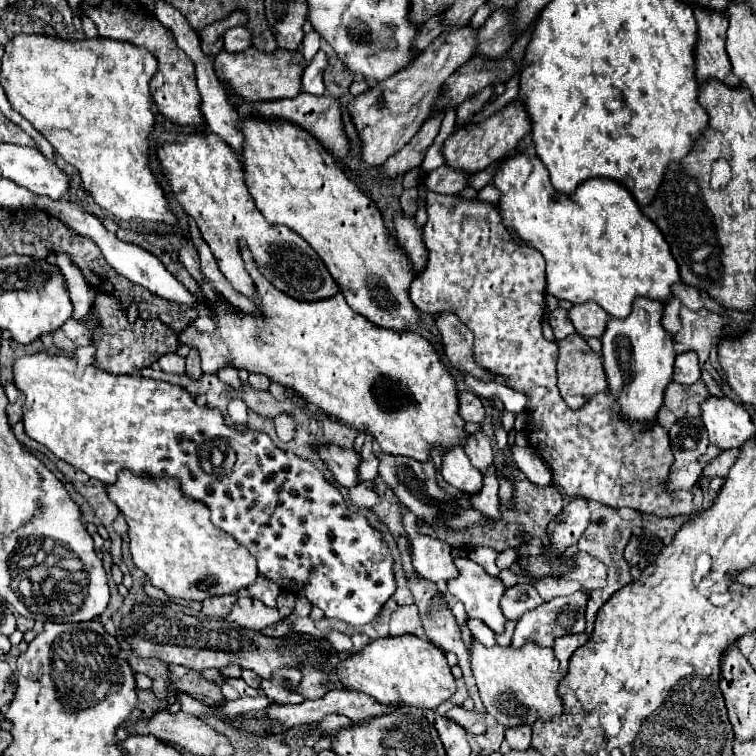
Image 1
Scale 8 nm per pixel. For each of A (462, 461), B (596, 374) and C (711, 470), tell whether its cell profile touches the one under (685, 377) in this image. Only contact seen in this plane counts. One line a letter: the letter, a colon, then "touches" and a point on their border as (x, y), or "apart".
A: apart
B: apart
C: apart

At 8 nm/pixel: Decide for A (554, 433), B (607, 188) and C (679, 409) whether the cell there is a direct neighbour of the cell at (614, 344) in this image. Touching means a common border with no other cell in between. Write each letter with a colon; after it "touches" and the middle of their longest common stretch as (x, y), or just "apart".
A: touches (623, 414)
B: touches (633, 302)
C: touches (663, 391)

